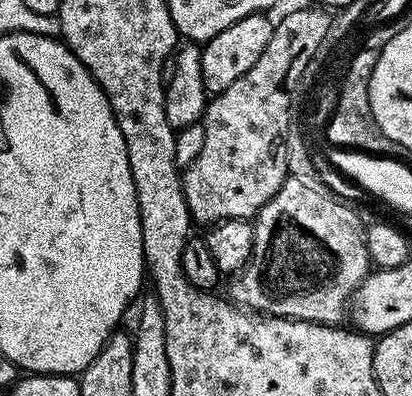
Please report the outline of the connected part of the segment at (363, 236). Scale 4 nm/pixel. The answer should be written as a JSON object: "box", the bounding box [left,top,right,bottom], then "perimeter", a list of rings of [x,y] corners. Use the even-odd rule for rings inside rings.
{"box":[228,177,371,326],"perimeter":[[[288,177],[283,184],[283,188],[279,188],[279,192],[275,192],[275,196],[271,196],[271,200],[267,200],[267,204],[263,204],[263,208],[258,212],[257,217],[252,219],[253,224],[253,254],[248,262],[241,267],[237,278],[229,286],[228,297],[232,299],[236,305],[242,308],[248,308],[250,311],[258,314],[271,314],[279,318],[297,318],[300,322],[320,322],[323,326],[337,326],[344,323],[347,318],[347,303],[352,299],[354,292],[357,291],[363,279],[371,272],[371,263],[369,261],[369,244],[367,241],[367,230],[357,219],[357,214],[349,206],[344,206],[337,198],[332,198],[332,193],[315,192],[309,186],[304,185],[302,181],[293,177]]]}

